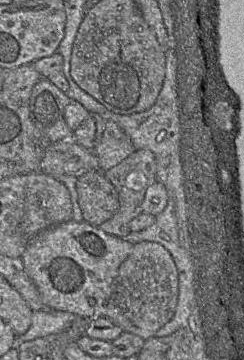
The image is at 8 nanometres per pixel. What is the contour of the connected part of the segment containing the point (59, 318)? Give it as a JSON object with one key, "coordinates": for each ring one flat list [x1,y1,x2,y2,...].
{"coordinates":[[55,309,33,311,31,325,26,333,17,337,17,344,60,333,66,330,75,318,76,316,70,312]]}

